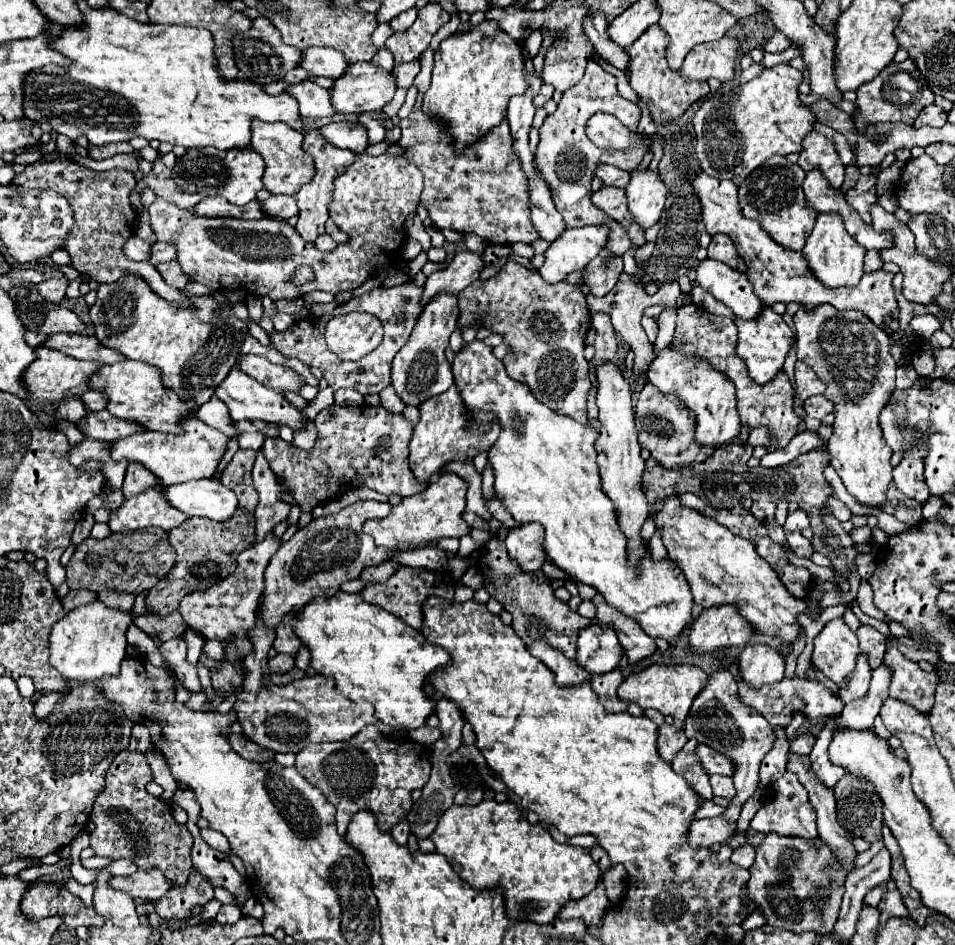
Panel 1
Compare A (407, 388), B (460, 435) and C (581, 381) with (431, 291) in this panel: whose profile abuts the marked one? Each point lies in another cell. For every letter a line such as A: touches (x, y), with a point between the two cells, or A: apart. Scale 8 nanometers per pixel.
A: touches (438, 295)
B: apart
C: touches (467, 286)

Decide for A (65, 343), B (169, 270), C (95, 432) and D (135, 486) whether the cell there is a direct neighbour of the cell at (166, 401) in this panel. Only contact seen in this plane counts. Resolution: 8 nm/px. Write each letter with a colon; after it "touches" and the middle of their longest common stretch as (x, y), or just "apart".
A: touches (111, 364)
B: apart
C: touches (122, 418)
D: apart

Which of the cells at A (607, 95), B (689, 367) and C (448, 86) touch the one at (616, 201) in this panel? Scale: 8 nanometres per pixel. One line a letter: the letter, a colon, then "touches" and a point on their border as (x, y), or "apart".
A: touches (609, 216)
B: apart
C: apart

